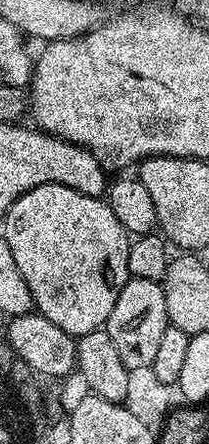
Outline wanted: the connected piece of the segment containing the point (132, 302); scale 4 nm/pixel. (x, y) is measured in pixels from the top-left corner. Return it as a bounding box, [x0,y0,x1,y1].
[104,277,169,373]

